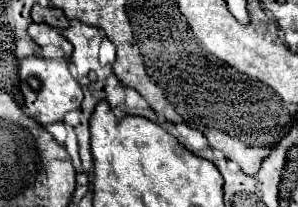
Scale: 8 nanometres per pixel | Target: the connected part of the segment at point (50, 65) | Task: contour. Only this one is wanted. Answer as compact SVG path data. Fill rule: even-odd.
M30 56L20 62L20 90L24 94L28 116L40 124L60 122L64 114L80 108L82 88L72 78L68 64L64 60L48 60L40 56Z

